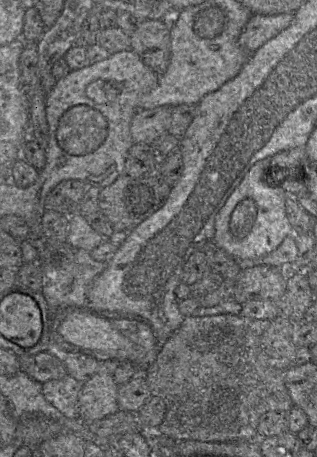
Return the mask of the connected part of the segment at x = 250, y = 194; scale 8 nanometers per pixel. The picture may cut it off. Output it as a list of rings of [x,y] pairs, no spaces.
[[[270,158],[255,163],[229,196],[215,219],[213,243],[241,265],[253,263],[254,260],[271,253],[292,233],[285,209],[286,192],[266,182],[269,166]]]

